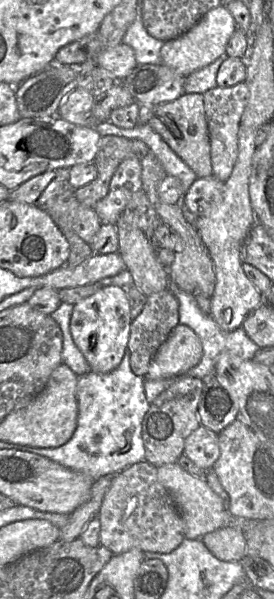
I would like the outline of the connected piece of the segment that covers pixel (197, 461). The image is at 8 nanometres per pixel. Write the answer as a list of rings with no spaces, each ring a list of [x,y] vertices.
[[[199,425],[186,438],[183,453],[199,468],[212,469],[220,455],[218,434]]]

